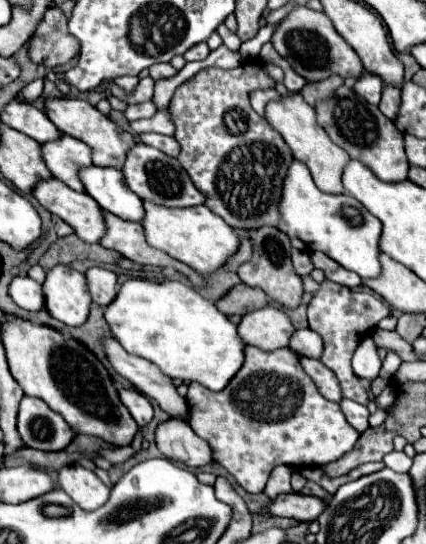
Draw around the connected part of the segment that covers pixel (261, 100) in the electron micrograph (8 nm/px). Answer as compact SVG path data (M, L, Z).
M257 89L257 91L253 91L251 97L249 97L251 107L253 107L259 115L263 115L263 109L265 109L267 101L271 101L271 99L279 99L279 93L277 93L275 89Z

